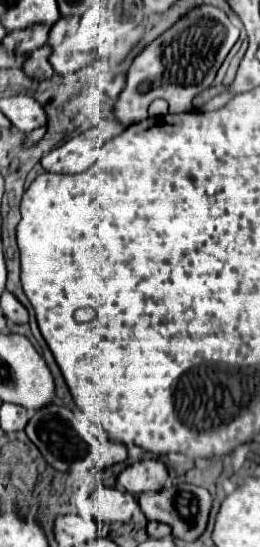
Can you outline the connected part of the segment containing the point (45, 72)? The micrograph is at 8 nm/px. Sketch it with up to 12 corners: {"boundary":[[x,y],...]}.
{"boundary":[[47,43],[32,52],[22,67],[37,80],[52,77]]}

